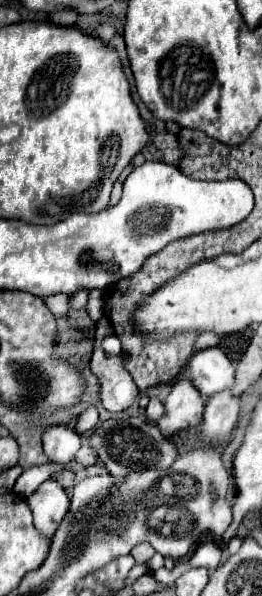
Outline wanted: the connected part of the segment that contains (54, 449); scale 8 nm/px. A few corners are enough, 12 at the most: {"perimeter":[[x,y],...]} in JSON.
{"perimeter":[[69,427],[43,433],[43,449],[53,463],[67,465],[81,445]]}

